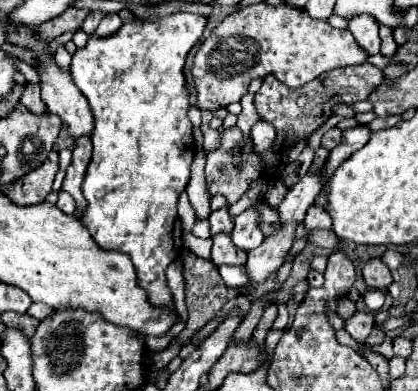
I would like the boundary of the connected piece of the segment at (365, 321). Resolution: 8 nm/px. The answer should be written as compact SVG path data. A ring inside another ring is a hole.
M356 312L350 320L346 320L346 332L360 344L366 342L370 330L374 324L374 316L366 314L366 312Z

